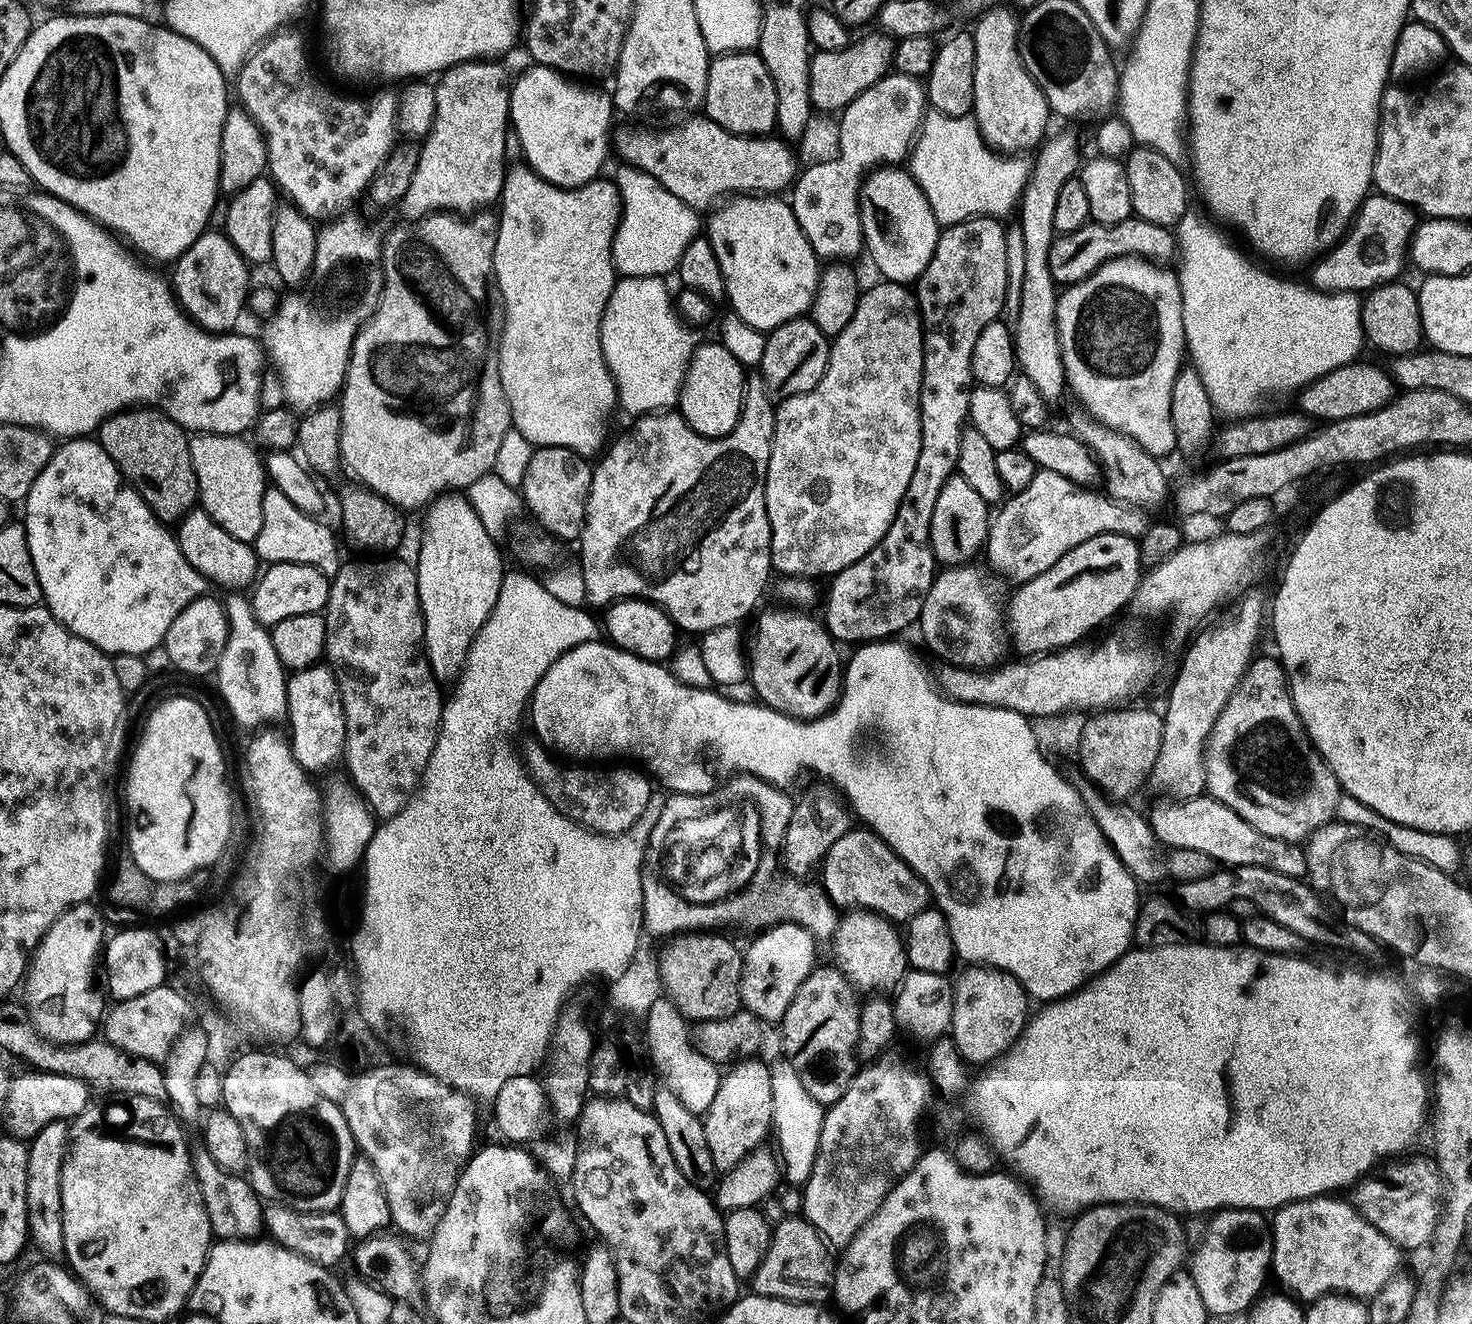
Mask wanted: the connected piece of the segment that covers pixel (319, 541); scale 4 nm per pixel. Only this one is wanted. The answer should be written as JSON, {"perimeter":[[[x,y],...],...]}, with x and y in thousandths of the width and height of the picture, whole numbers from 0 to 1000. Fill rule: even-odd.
{"perimeter":[[[185,367],[180,368],[178,373],[178,400],[175,400],[173,413],[175,421],[180,427],[207,426],[213,427],[224,437],[226,436],[232,427],[232,414],[230,410],[229,403],[226,403],[214,389],[202,385],[194,373]]]}

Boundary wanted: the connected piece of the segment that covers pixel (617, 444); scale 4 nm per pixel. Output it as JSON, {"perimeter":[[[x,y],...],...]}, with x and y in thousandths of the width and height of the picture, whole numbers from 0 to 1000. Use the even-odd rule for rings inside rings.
{"perimeter":[[[512,282],[512,284],[509,283],[507,285],[505,295],[505,307],[503,310],[503,318],[499,322],[499,325],[496,325],[492,329],[478,329],[477,328],[474,328],[466,318],[465,318],[464,314],[457,310],[452,310],[450,313],[435,313],[431,319],[433,319],[433,320],[431,321],[430,323],[425,324],[425,326],[416,334],[416,335],[415,333],[415,335],[412,336],[412,341],[407,345],[407,347],[408,347],[408,351],[406,350],[402,355],[402,363],[401,364],[399,378],[398,379],[398,385],[397,386],[397,400],[394,401],[394,407],[393,409],[393,413],[394,413],[394,426],[393,425],[393,431],[397,437],[399,455],[401,457],[403,460],[408,458],[408,460],[410,460],[414,456],[418,455],[419,453],[425,453],[427,452],[440,453],[442,456],[446,456],[448,459],[450,459],[451,461],[457,466],[457,471],[459,472],[460,475],[465,477],[465,474],[466,477],[474,477],[474,479],[479,479],[486,474],[493,474],[495,471],[502,472],[508,465],[510,466],[512,463],[514,461],[514,455],[516,455],[516,449],[518,449],[519,443],[522,441],[522,434],[525,434],[526,432],[524,427],[524,401],[523,400],[523,391],[520,388],[520,355],[523,352],[523,340],[524,339],[526,322],[527,321],[527,305],[526,304],[524,298],[522,297],[522,293],[519,290],[519,285],[516,282]]]}

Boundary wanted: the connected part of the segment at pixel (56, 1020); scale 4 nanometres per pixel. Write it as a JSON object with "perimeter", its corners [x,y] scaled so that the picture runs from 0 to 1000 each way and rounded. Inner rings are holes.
{"perimeter":[[[65,682],[51,683],[48,687],[45,687],[45,690],[42,690],[35,699],[34,702],[31,702],[31,705],[27,710],[27,714],[24,715],[24,719],[20,723],[18,735],[15,741],[15,758],[19,762],[19,767],[22,770],[22,774],[26,778],[28,782],[31,785],[35,785],[36,789],[40,790],[41,789],[58,789],[59,785],[63,785],[66,782],[67,777],[69,776],[69,771],[72,767],[72,752],[67,746],[65,747],[65,736],[67,739],[67,729],[69,725],[69,717],[72,712],[72,705],[71,705],[71,692],[65,686]]]}

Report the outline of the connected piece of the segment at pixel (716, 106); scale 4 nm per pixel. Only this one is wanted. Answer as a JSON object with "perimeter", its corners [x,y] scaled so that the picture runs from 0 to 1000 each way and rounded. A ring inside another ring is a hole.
{"perimeter":[[[513,39],[490,39],[482,48],[478,87],[502,103],[521,103],[527,97],[529,71],[520,47]]]}

